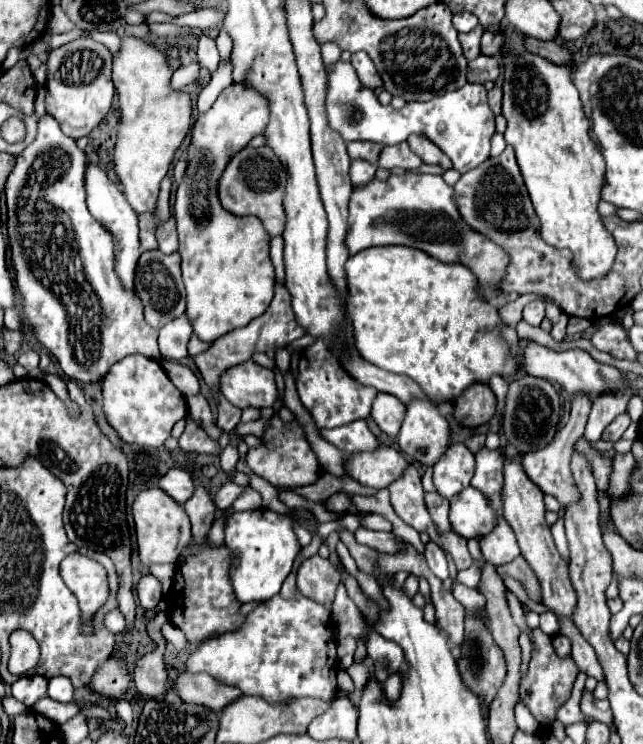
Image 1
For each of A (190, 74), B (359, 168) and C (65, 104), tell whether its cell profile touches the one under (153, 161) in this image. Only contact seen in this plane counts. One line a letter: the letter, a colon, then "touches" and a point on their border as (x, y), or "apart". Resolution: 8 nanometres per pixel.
A: touches (175, 88)
B: apart
C: touches (111, 75)

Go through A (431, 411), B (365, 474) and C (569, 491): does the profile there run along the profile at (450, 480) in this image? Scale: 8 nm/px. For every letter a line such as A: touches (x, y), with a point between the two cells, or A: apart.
A: touches (441, 455)
B: apart
C: apart

